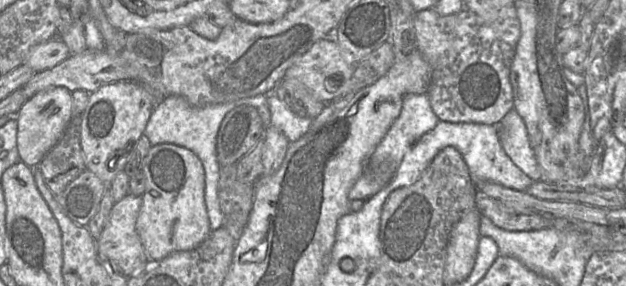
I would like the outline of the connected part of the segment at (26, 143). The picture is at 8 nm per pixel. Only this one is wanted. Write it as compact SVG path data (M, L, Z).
M64 87L39 92L28 99L17 114L17 149L22 162L28 166L41 163L59 142L72 117L72 93Z

